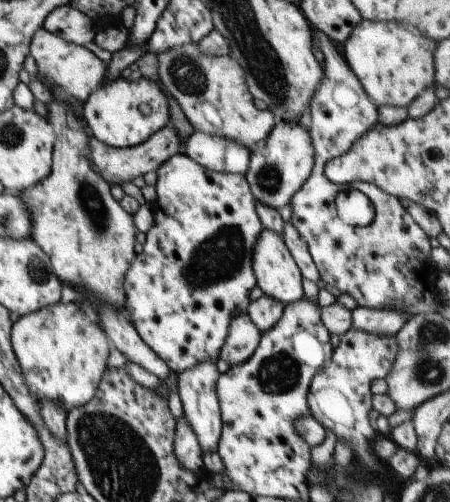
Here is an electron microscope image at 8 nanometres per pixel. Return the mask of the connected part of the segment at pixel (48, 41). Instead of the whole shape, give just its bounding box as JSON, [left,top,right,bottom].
[30,26,108,104]

